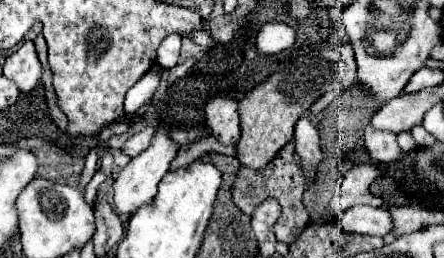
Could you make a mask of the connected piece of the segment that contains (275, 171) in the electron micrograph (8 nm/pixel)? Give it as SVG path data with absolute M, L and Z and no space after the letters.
M290 140L270 162L266 168L262 170L254 170L254 168L240 168L238 176L236 176L236 182L232 186L234 190L234 202L236 206L240 206L240 210L244 214L252 214L256 210L258 204L262 204L266 198L276 198L278 204L282 206L282 214L278 218L278 224L274 226L274 232L276 232L276 238L278 240L290 240L290 232L294 228L300 228L300 226L306 226L310 216L308 216L308 210L306 206L302 204L302 196L306 192L306 186L308 186L308 180L302 172L302 168L296 164L294 160L294 140Z

